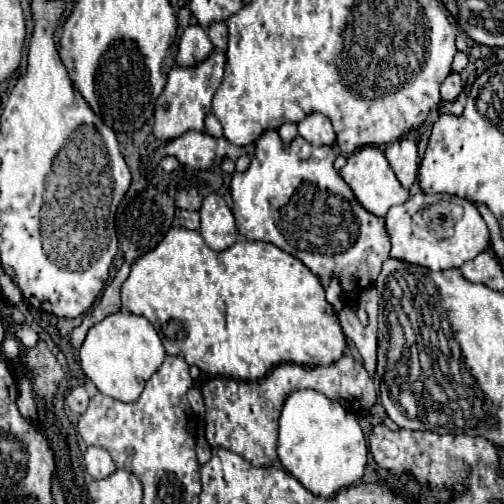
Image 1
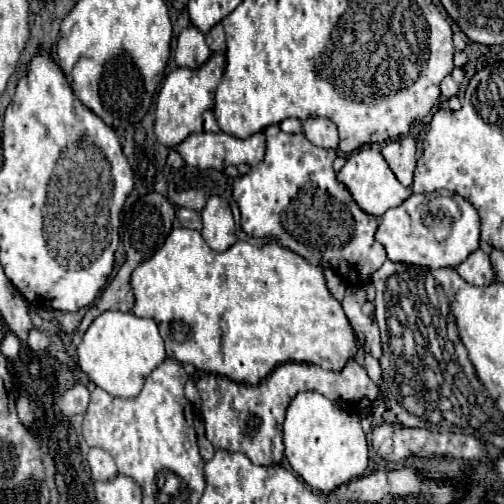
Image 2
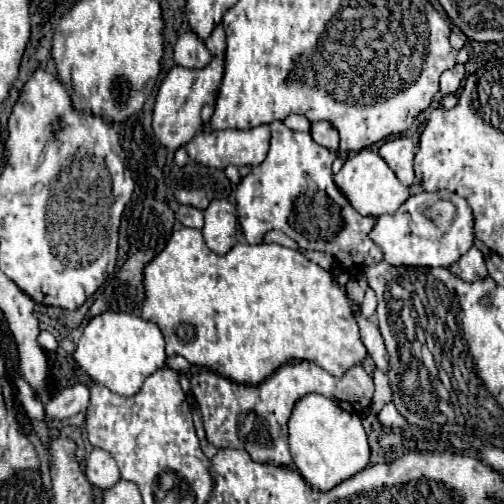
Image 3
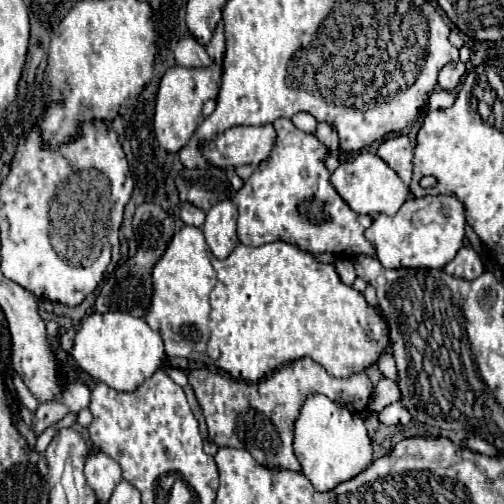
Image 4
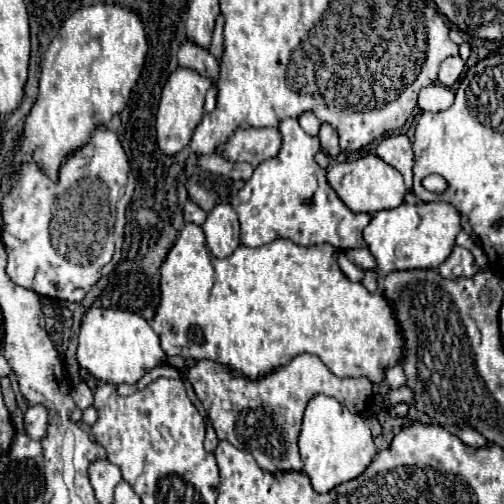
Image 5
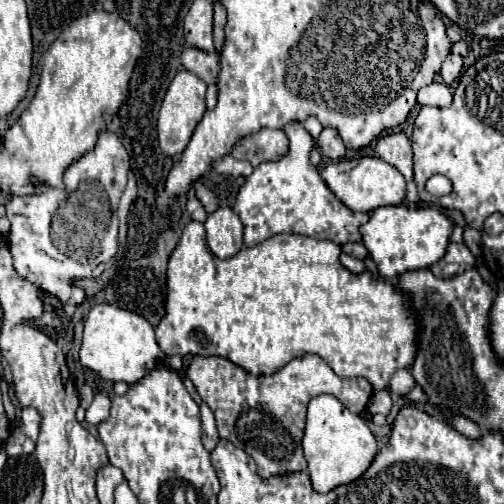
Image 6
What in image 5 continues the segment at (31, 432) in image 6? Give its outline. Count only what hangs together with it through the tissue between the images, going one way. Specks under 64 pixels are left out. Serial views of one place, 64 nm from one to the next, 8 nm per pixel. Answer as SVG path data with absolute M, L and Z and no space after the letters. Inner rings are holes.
M40 404L30 406L24 416L28 436L34 440L40 440L48 430L48 418L50 418L50 410L46 406L40 406Z

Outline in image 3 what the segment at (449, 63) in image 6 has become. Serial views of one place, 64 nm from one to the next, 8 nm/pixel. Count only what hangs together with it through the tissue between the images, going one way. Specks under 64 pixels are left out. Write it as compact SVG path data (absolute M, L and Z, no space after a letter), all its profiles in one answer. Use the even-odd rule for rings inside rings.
M456 64L452 70L444 72L440 76L440 90L442 90L442 94L456 94L458 88L460 88L462 78L464 78L464 66L462 64Z

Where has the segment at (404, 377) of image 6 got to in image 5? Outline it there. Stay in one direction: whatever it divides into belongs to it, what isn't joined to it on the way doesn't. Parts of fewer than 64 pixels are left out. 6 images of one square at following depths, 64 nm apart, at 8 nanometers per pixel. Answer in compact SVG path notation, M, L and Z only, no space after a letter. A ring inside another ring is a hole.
M390 366L390 368L386 368L386 382L388 382L392 388L404 386L404 372L400 372L400 366Z

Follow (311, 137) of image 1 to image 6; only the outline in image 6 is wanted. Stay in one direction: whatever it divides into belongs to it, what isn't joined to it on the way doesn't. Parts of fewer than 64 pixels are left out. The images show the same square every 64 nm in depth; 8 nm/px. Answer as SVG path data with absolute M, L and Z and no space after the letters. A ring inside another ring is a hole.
M324 128L322 134L318 136L318 148L322 150L324 156L328 156L330 160L338 160L344 156L344 144L340 140L340 134L334 128Z

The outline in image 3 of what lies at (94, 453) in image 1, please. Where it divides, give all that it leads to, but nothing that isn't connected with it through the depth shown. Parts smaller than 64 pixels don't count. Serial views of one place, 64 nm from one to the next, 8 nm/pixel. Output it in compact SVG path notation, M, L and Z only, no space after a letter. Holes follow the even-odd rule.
M94 448L88 456L86 478L90 484L94 484L100 490L110 488L112 484L116 484L120 480L116 460L112 460L112 456L108 452L104 452L102 448Z

